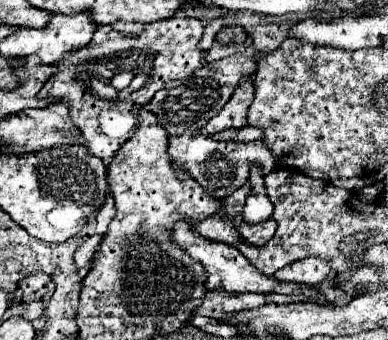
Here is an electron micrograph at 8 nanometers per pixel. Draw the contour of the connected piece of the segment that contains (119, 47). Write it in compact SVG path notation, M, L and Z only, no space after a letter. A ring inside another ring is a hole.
M172 17L166 21L158 21L158 25L148 25L142 35L120 35L118 31L114 31L110 25L98 25L92 43L88 43L86 47L80 47L76 51L68 51L66 57L62 57L60 61L54 63L56 71L54 75L46 81L46 85L42 87L42 91L38 93L40 99L56 99L60 103L66 103L70 107L70 119L74 123L74 127L78 129L78 135L84 139L84 145L88 149L88 153L108 161L110 157L114 157L114 151L120 149L120 145L132 137L132 129L138 123L138 109L150 101L150 97L154 97L154 93L158 89L162 89L162 85L166 85L166 81L172 79L182 79L188 77L190 73L194 73L194 69L202 67L206 63L206 51L200 51L198 43L202 39L202 31L204 25L198 17Z

